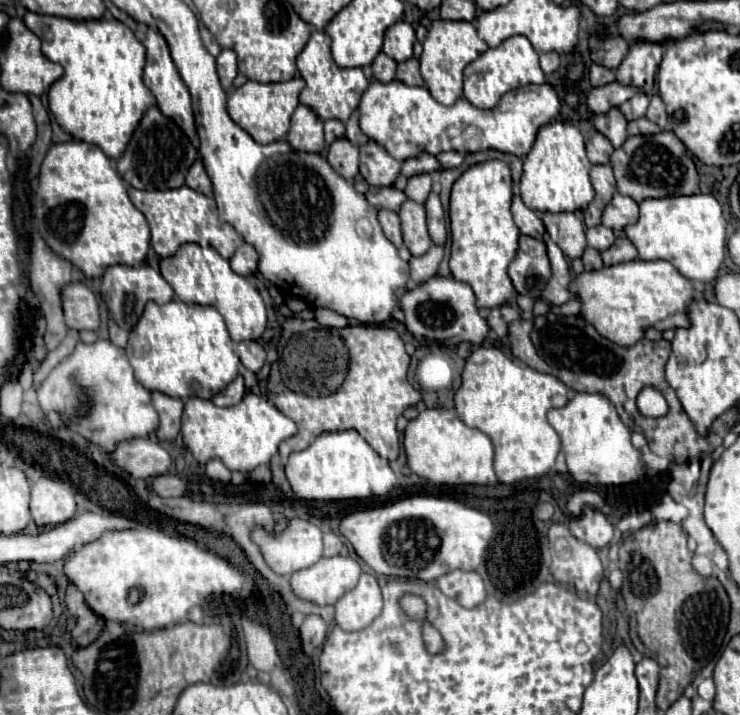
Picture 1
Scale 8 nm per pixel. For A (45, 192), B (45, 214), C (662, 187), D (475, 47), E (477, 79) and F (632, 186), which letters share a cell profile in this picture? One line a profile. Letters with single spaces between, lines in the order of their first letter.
A B
C F
D
E

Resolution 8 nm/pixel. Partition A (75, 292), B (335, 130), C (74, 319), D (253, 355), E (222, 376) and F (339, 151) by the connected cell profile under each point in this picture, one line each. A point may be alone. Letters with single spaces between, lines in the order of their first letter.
A C
B
D
E
F

